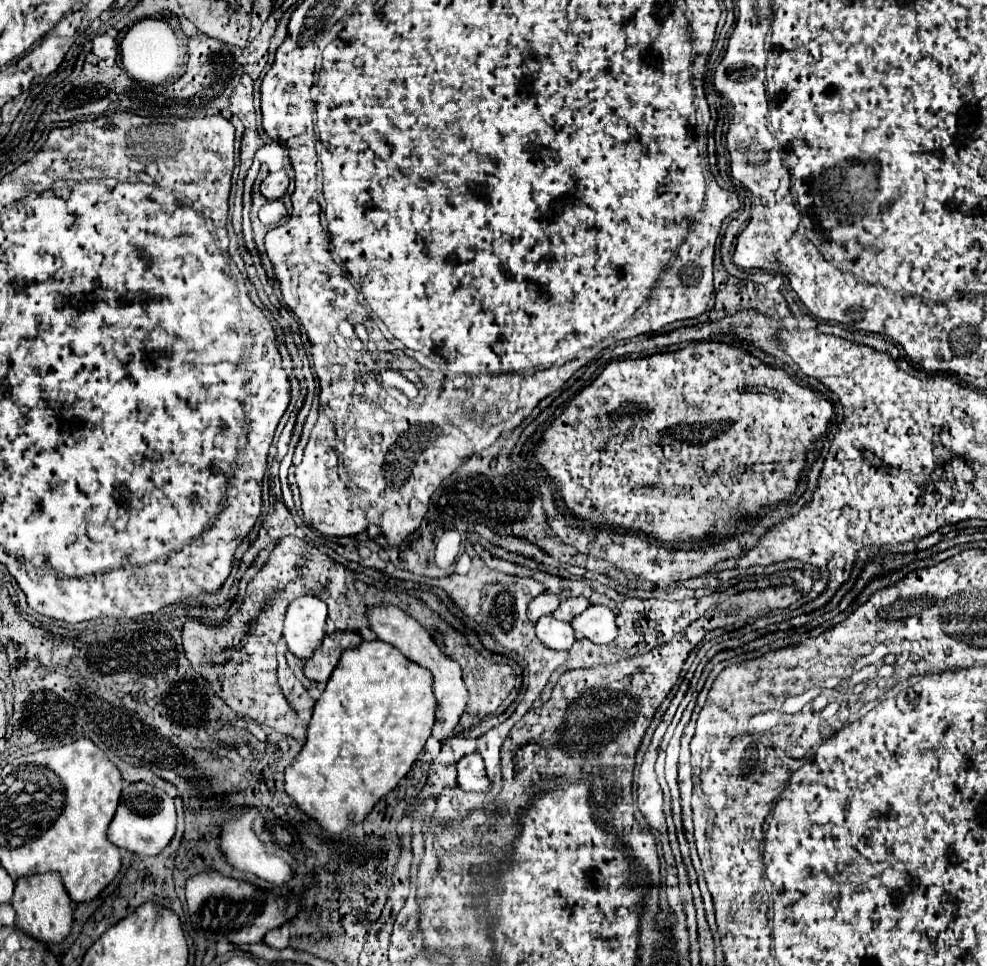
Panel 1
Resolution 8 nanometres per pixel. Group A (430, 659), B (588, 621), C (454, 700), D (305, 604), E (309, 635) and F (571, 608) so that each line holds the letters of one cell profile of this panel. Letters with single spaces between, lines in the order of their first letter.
A C
B
D E
F

